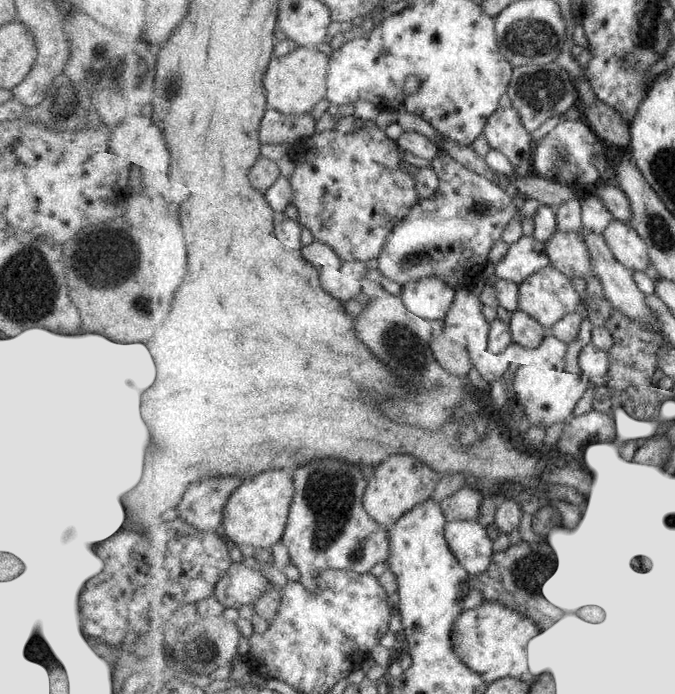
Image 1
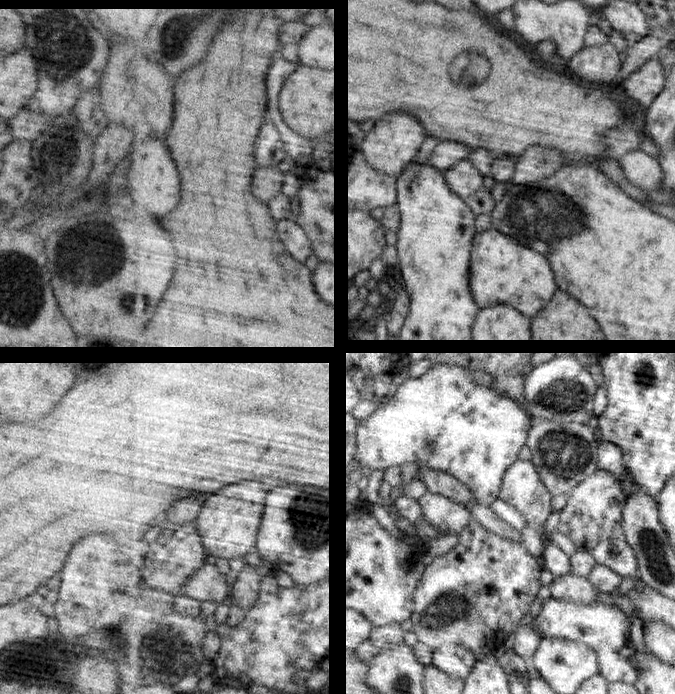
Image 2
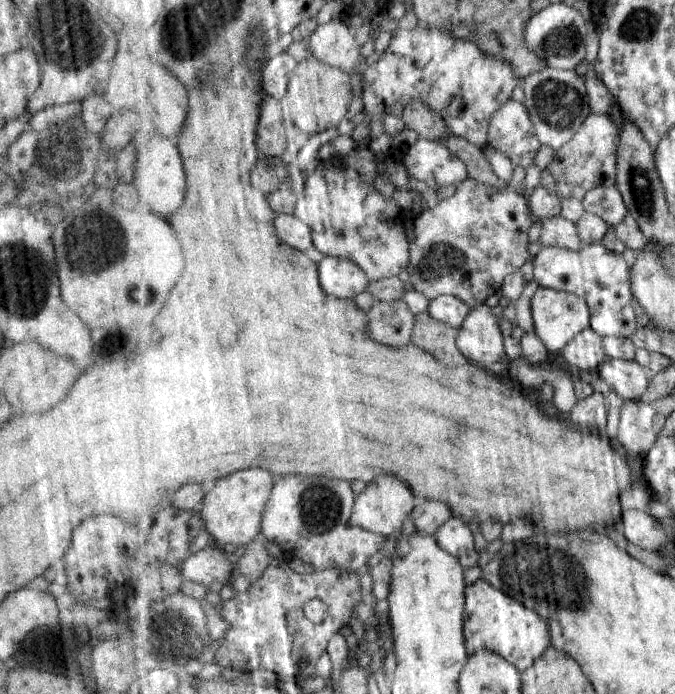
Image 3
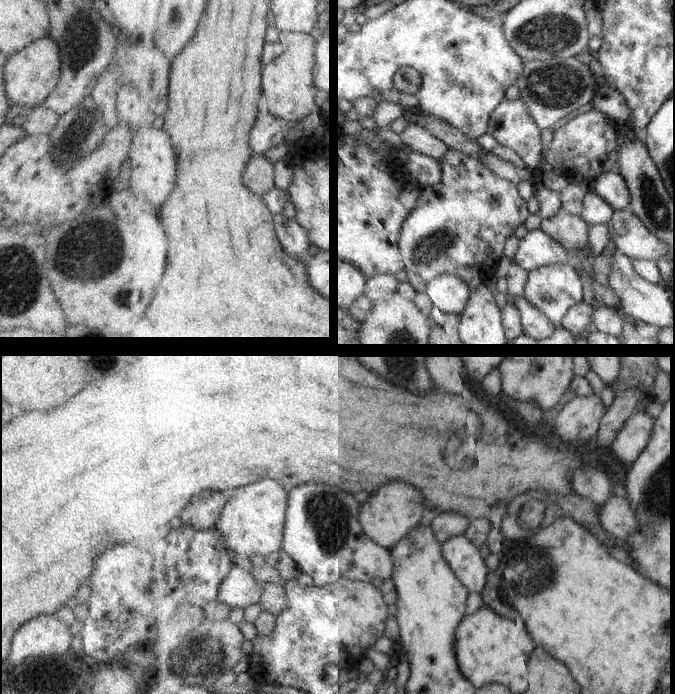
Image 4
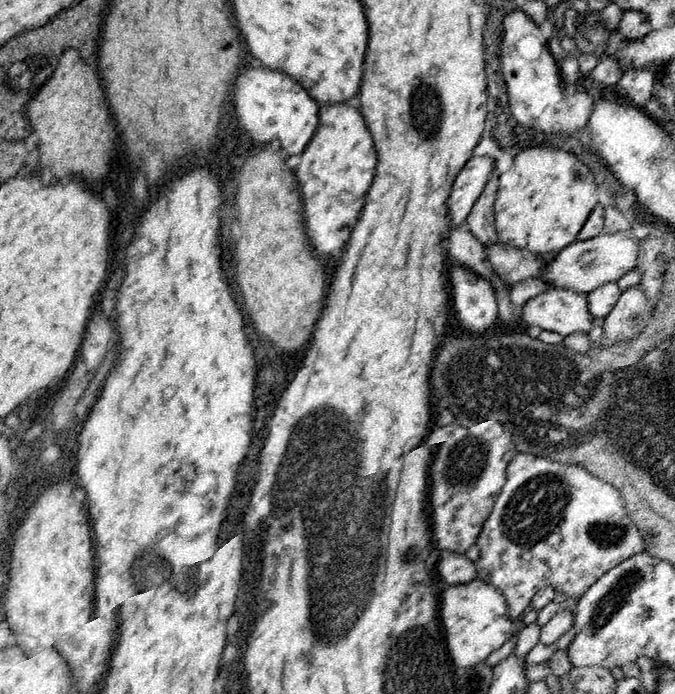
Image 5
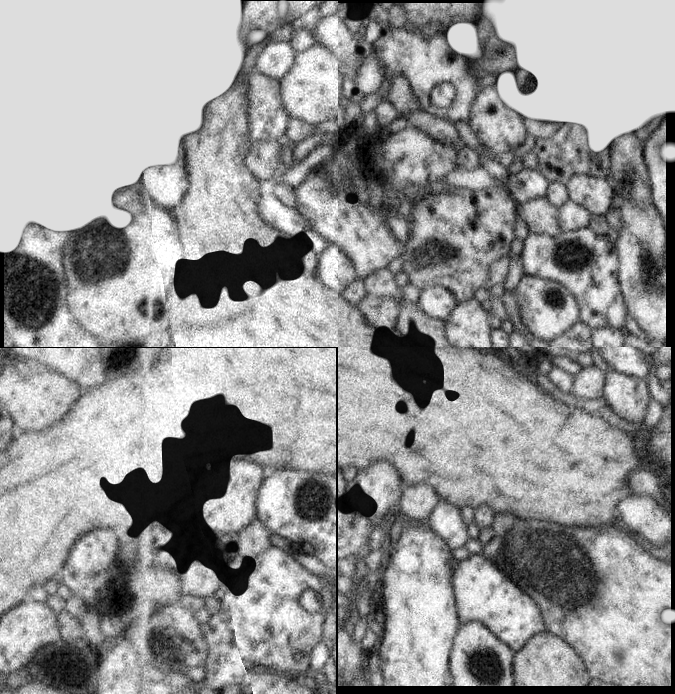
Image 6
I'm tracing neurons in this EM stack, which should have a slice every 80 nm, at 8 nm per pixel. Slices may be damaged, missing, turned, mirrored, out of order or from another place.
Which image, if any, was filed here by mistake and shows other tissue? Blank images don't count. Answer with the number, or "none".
5

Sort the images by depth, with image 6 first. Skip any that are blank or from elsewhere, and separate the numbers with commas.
6, 3, 2, 4, 1

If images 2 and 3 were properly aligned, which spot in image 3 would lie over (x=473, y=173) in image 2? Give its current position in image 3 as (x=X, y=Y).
(x=463, y=527)

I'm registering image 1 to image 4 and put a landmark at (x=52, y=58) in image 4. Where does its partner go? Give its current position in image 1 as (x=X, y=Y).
(x=20, y=48)

